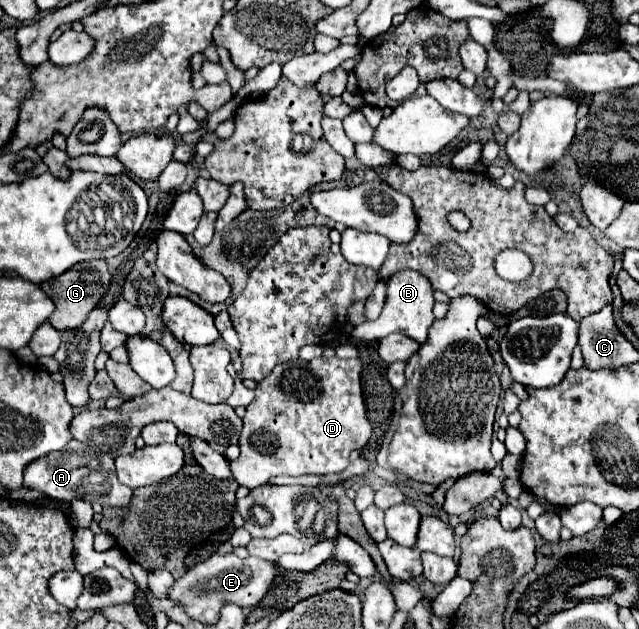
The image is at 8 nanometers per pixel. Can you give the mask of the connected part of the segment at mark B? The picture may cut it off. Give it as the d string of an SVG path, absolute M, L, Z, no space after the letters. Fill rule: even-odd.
M407 268L407 270L399 270L393 276L389 276L389 280L385 284L387 284L387 300L385 300L385 308L383 308L381 316L373 322L359 324L351 332L351 336L369 342L385 338L387 332L401 332L401 334L417 340L419 344L423 344L427 340L427 330L435 320L435 316L433 316L435 298L433 298L431 282L423 274Z

